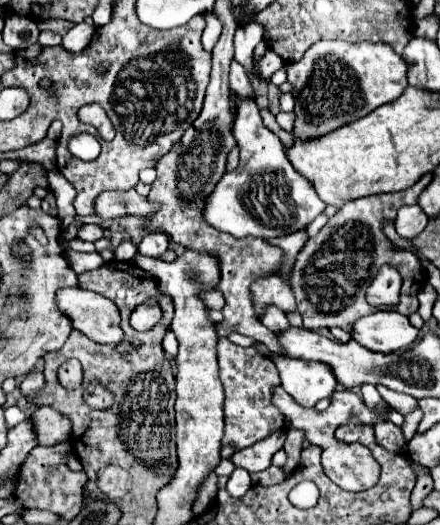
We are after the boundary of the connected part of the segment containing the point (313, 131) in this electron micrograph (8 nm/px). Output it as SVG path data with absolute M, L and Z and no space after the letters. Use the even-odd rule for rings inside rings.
M317 41L305 51L301 61L287 67L287 77L295 97L295 139L317 139L357 121L373 109L395 101L409 85L401 55L387 47L387 43L371 41Z

